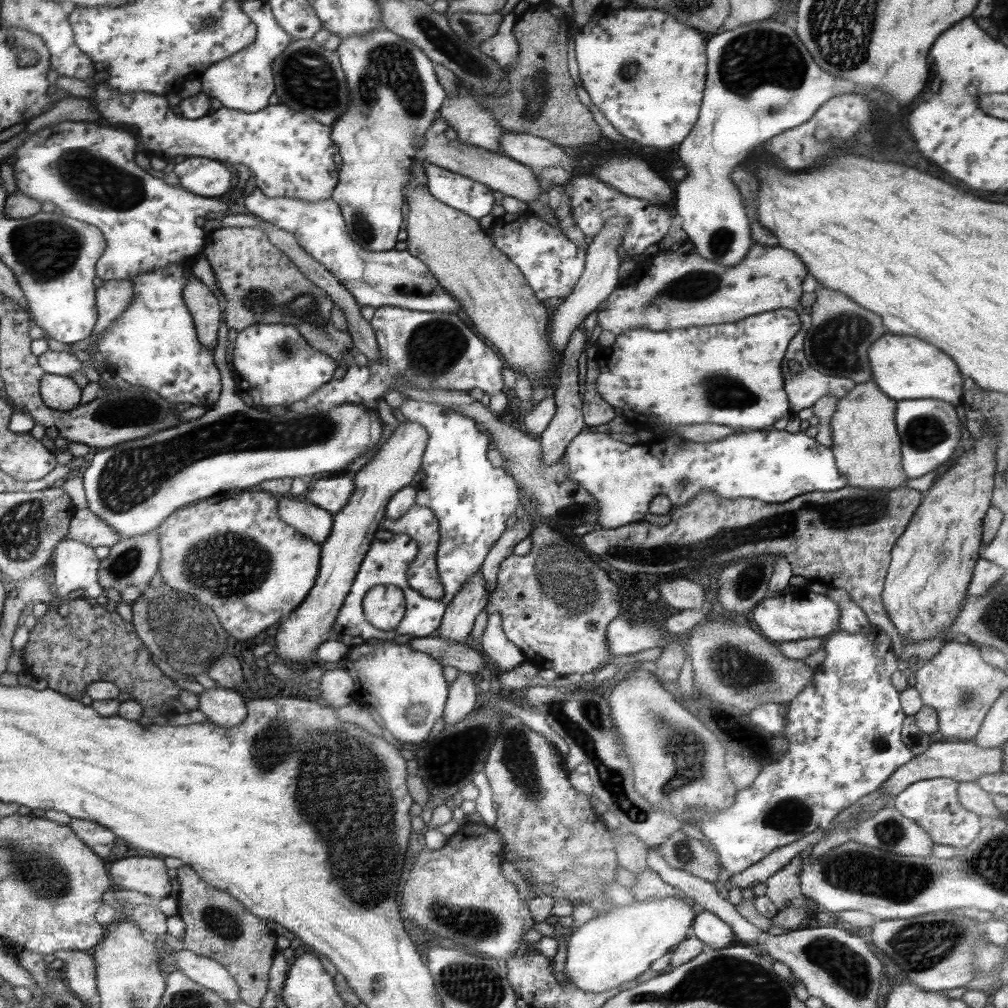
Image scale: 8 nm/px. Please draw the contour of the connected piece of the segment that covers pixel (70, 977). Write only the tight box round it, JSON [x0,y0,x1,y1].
[55,950,100,1003]

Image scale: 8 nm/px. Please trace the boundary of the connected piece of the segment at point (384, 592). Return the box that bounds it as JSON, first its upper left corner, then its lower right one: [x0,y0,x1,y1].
[363,585,404,632]

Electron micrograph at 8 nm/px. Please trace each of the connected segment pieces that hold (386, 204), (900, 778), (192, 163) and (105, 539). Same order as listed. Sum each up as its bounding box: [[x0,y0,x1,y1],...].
[[331,28,446,252],[880,741,1004,800],[173,157,232,198],[66,509,122,548]]

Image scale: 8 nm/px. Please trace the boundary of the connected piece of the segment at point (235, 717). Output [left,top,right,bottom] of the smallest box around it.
[198,687,246,728]

